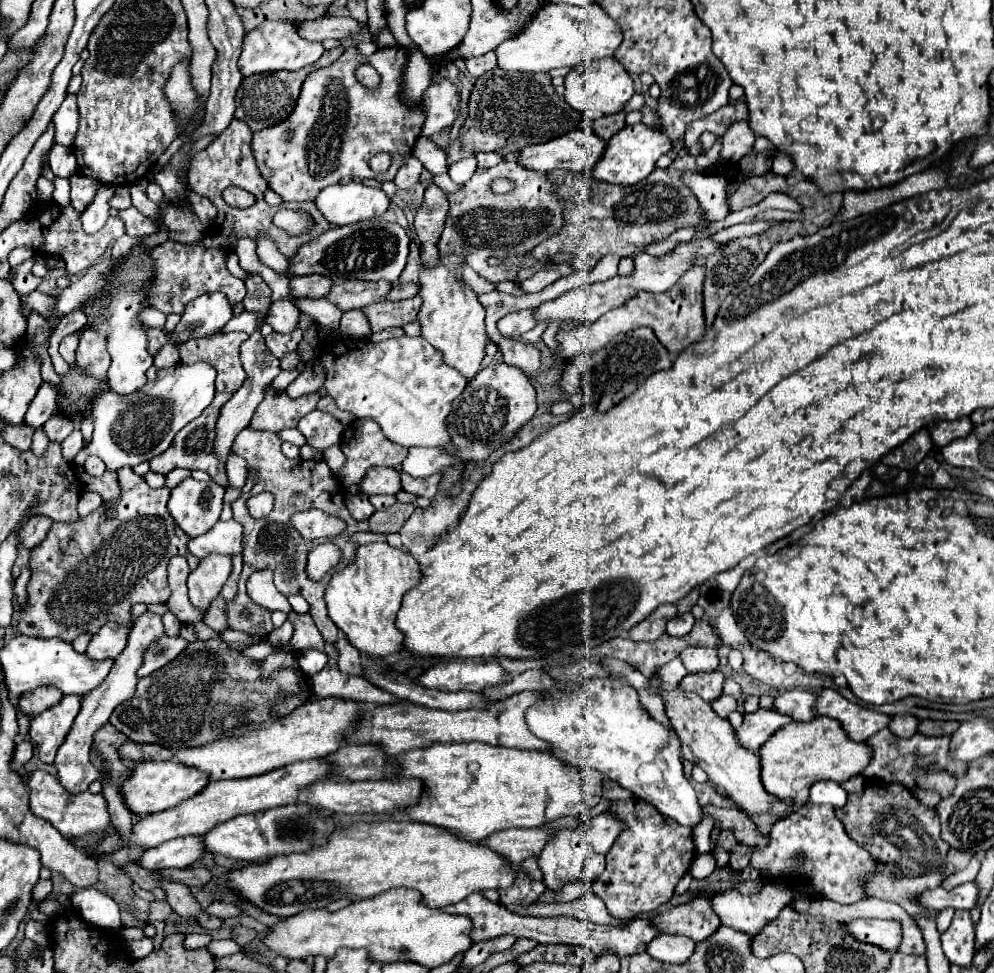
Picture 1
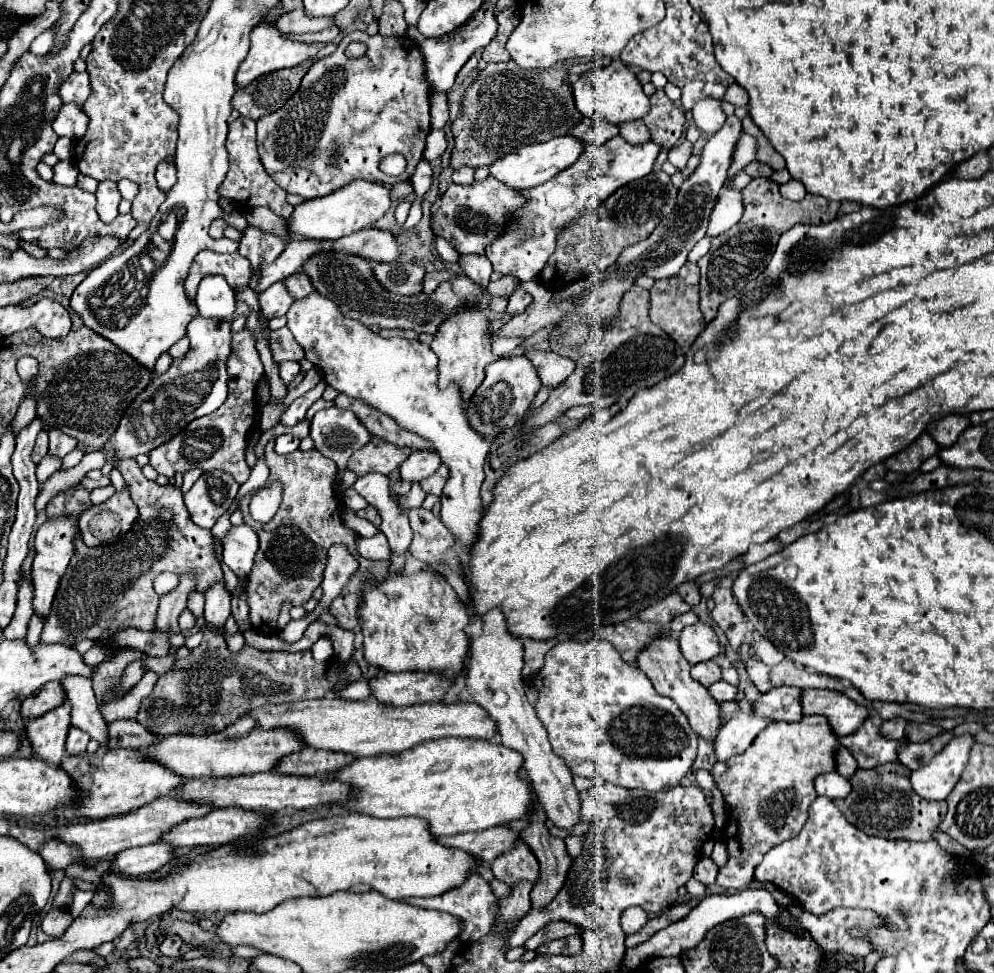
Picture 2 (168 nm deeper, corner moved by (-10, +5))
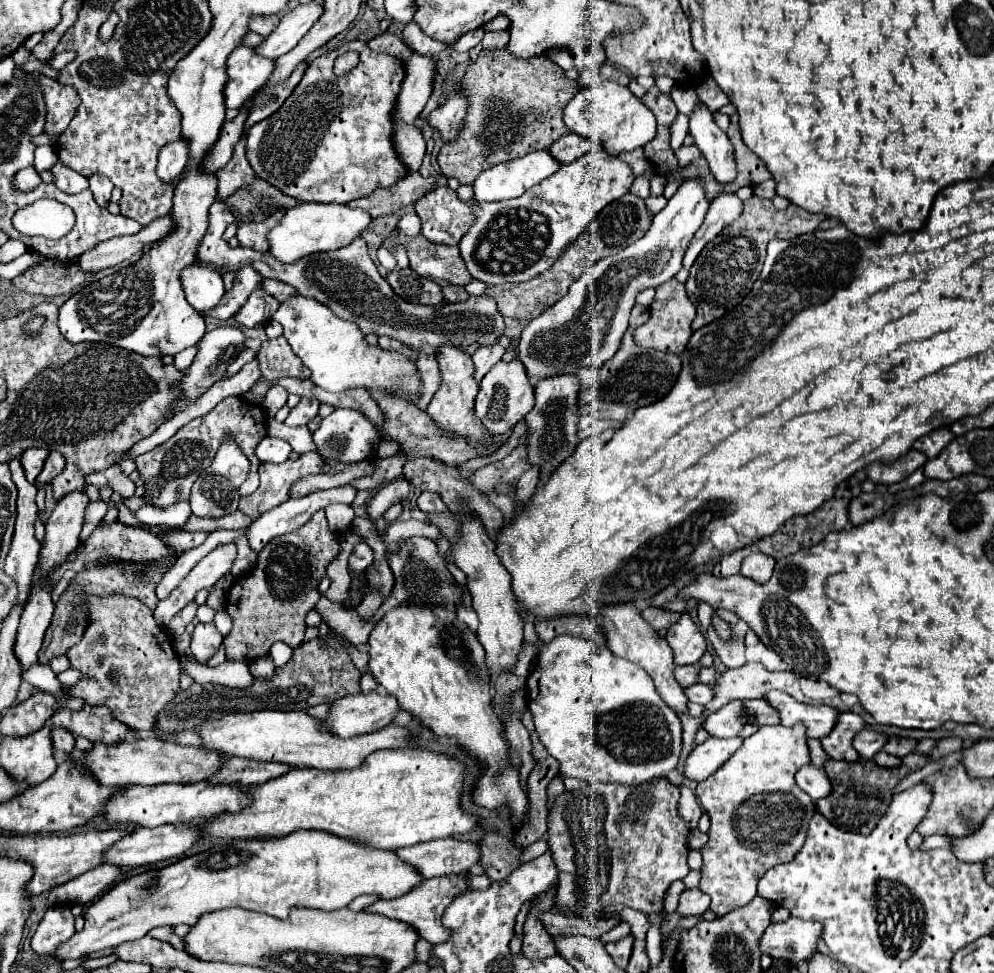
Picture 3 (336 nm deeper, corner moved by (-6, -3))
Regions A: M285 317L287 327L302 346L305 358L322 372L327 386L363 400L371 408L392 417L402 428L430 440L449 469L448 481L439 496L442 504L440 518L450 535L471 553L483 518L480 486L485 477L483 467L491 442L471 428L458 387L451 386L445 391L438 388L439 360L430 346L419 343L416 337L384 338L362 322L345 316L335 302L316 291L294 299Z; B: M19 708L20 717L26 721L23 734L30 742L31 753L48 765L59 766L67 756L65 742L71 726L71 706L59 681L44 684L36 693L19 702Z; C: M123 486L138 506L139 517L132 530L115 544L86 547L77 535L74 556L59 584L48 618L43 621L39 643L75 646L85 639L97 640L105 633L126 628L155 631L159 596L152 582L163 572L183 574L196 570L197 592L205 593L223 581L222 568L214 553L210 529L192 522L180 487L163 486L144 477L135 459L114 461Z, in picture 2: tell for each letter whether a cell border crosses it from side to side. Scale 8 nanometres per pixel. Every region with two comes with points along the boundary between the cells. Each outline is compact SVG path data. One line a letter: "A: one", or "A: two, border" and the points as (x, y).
A: one
B: two, border (65, 699), (56, 707), (35, 718), (30, 718), (26, 722)
C: one

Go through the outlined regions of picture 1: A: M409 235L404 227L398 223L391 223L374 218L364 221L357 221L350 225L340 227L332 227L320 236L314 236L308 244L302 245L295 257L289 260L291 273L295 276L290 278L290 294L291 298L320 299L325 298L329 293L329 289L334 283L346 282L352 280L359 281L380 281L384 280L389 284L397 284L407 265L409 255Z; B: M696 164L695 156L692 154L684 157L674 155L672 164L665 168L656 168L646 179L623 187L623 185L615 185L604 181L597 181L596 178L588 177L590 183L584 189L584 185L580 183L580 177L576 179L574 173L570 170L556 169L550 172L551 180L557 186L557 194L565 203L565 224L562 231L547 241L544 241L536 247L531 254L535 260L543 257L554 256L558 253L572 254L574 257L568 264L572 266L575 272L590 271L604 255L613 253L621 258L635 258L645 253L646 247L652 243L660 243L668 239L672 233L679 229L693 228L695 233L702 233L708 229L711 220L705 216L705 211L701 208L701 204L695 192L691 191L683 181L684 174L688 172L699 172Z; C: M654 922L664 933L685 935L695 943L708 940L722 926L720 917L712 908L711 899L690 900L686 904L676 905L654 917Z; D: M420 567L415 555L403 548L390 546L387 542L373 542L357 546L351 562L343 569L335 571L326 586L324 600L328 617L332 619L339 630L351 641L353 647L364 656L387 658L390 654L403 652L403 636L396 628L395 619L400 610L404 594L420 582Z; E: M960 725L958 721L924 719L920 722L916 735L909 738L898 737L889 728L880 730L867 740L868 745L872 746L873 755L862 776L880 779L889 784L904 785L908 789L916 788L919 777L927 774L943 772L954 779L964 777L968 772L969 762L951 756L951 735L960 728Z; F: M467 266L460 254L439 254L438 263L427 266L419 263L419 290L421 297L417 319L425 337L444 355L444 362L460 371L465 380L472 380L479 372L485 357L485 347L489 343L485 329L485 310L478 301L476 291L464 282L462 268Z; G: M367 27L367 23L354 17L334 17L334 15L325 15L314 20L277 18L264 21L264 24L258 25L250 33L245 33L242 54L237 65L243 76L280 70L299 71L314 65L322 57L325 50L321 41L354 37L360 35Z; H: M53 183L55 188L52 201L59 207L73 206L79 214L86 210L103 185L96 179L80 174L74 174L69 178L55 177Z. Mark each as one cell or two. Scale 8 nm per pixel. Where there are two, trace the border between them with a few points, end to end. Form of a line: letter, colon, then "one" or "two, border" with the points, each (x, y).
A: two, border (295, 276), (318, 273), (328, 276), (334, 282)
B: one
C: one
D: one
E: two, border (917, 732), (922, 732), (926, 735), (950, 735)
F: one
G: two, border (300, 21), (297, 25), (298, 32), (308, 40), (320, 42)
H: two, border (69, 178), (70, 192), (71, 205)

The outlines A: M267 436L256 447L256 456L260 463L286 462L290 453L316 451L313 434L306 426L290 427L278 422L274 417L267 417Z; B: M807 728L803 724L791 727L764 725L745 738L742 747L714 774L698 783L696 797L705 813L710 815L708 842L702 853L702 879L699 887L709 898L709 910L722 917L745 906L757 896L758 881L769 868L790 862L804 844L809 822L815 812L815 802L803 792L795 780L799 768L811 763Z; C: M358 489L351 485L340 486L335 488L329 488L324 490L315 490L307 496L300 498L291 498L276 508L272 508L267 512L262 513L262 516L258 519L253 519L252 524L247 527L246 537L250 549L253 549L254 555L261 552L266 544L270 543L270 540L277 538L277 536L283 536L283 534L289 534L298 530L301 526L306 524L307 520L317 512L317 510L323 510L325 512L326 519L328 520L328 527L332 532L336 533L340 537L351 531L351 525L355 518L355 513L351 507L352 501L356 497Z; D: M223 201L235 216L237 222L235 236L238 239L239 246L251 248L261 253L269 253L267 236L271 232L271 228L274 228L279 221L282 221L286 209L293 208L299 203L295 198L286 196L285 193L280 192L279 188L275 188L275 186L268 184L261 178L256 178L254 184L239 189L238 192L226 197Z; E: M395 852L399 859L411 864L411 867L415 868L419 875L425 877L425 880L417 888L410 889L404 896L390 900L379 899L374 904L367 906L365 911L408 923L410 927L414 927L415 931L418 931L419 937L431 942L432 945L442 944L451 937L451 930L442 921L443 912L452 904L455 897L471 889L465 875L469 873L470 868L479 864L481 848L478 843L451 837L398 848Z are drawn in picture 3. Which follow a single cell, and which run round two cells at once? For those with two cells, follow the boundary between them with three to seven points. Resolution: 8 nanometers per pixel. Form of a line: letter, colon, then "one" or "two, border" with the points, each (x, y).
A: two, border (267, 435), (272, 434), (280, 437), (293, 451)
B: one
C: two, border (350, 505), (335, 502), (329, 503), (322, 509)
D: two, border (285, 209), (280, 207), (257, 221), (237, 222)
E: two, border (464, 875), (449, 873), (425, 879)

